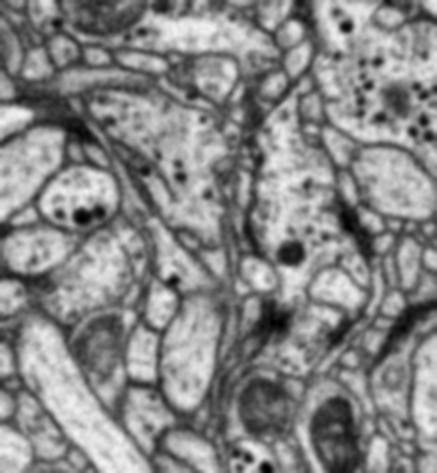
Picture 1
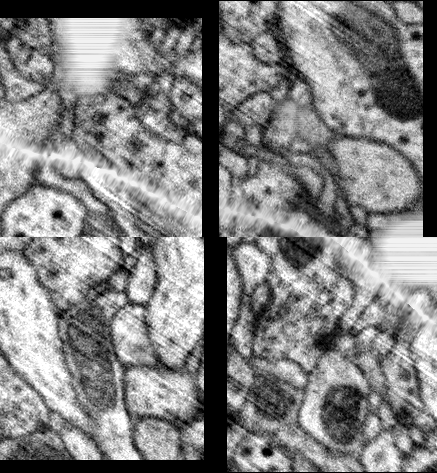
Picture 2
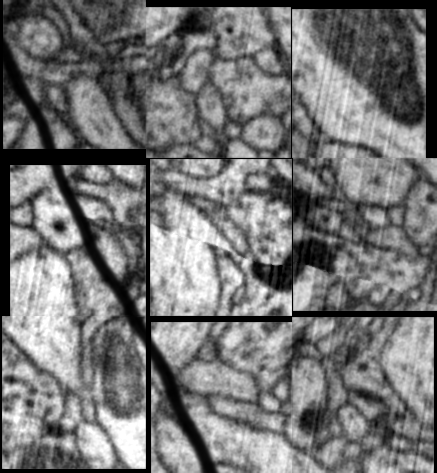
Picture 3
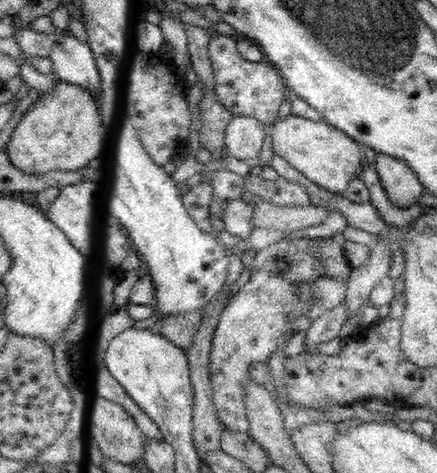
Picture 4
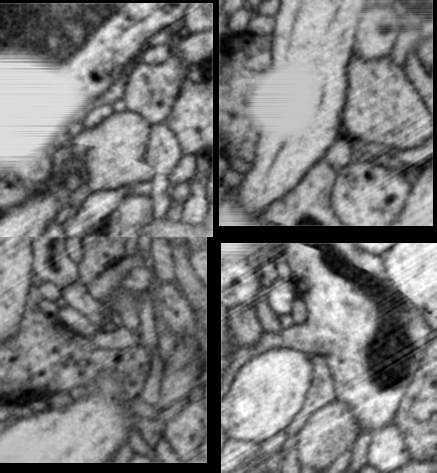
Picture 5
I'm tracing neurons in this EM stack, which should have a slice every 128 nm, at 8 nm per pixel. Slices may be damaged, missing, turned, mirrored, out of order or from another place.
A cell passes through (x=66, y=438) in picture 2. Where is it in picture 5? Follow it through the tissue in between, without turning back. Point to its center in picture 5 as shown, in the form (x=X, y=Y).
(x=387, y=450)

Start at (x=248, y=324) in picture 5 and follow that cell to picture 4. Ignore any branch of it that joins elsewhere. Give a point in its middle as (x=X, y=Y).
(x=179, y=328)

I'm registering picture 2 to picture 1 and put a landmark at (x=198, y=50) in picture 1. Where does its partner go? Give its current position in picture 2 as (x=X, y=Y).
(x=181, y=79)

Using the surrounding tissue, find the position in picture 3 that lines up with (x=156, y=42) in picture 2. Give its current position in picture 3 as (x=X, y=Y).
(x=170, y=34)

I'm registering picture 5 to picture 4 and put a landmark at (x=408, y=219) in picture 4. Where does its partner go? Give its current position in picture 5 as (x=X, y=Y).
(x=20, y=226)

